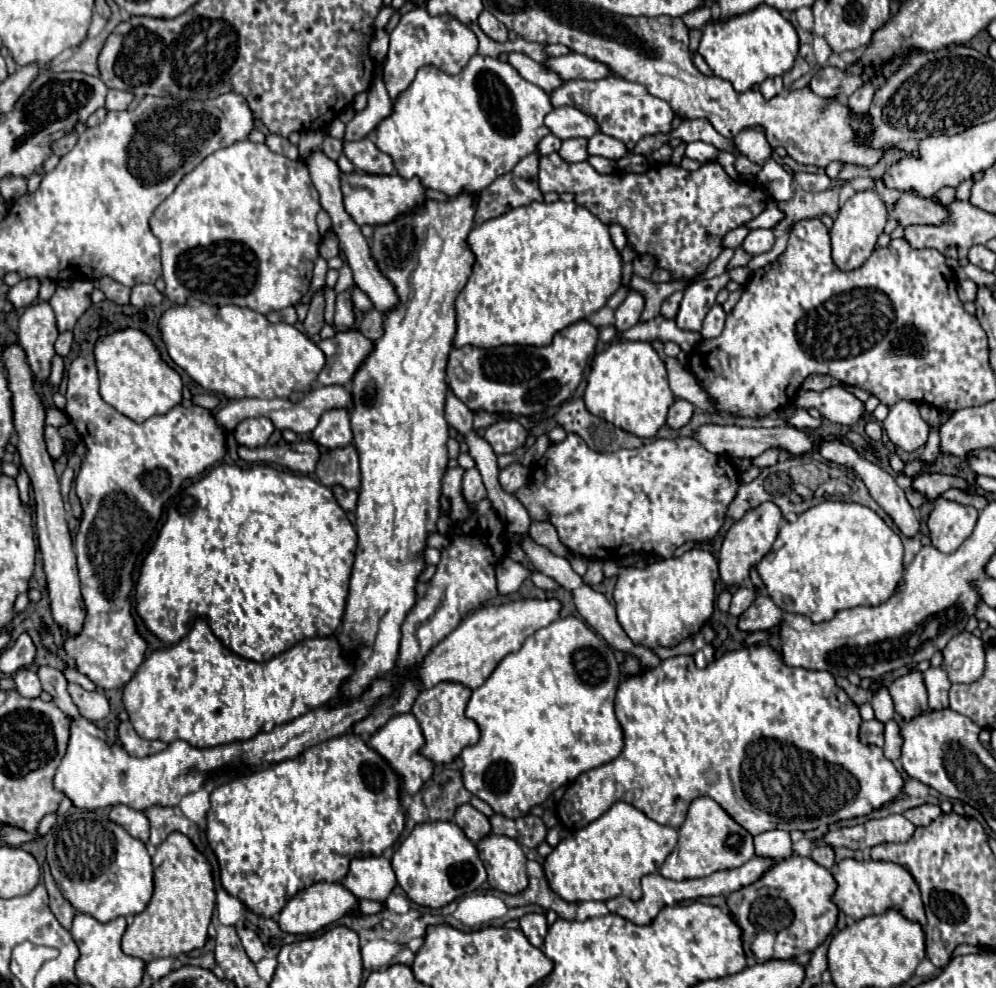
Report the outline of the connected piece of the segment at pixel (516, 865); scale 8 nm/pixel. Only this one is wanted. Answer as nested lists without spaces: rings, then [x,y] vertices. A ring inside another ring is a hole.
[[[490,833],[476,843],[480,859],[488,873],[488,883],[492,889],[516,895],[528,887],[526,875],[526,855],[522,847],[504,835]]]

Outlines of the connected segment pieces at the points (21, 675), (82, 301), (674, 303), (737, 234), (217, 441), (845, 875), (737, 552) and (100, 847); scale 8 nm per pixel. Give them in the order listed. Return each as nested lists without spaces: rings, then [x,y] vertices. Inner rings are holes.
[[[18,669],[14,673],[14,683],[16,683],[16,691],[22,697],[40,697],[40,693],[42,693],[40,679],[30,669]]]
[[[88,279],[72,281],[70,289],[62,289],[62,287],[56,289],[56,293],[50,299],[50,305],[56,313],[56,323],[58,323],[60,333],[68,331],[76,325],[78,317],[90,305],[90,293],[92,291],[94,291],[94,285]]]
[[[682,291],[672,293],[672,295],[662,303],[662,311],[660,311],[660,315],[662,315],[662,317],[666,317],[666,319],[674,319],[674,317],[676,317],[676,313],[678,313],[680,301],[682,301]]]
[[[738,227],[738,229],[730,231],[730,233],[728,233],[728,237],[724,237],[724,247],[734,247],[734,249],[736,249],[736,247],[740,247],[748,233],[750,233],[750,229],[748,229],[748,227]]]
[[[76,357],[70,365],[64,413],[68,415],[68,419],[76,427],[80,441],[88,449],[80,473],[76,477],[76,493],[80,497],[84,513],[74,541],[86,617],[80,633],[70,635],[66,629],[60,627],[60,637],[66,655],[74,659],[76,669],[82,675],[90,677],[102,689],[118,689],[132,679],[132,673],[136,673],[138,665],[144,661],[144,651],[148,647],[144,637],[138,633],[136,621],[130,613],[130,595],[134,591],[132,571],[136,567],[136,561],[156,531],[164,503],[178,493],[180,485],[186,479],[202,475],[208,467],[212,467],[224,457],[226,435],[222,429],[216,429],[216,421],[212,421],[212,411],[196,405],[176,405],[168,413],[154,415],[142,423],[132,421],[100,397],[98,371],[94,359],[86,357]]]
[[[844,859],[838,863],[834,877],[838,883],[834,901],[840,907],[840,911],[844,911],[854,921],[860,921],[868,915],[882,915],[888,909],[896,909],[906,919],[926,925],[926,915],[924,915],[924,905],[920,899],[918,885],[914,883],[912,875],[904,867],[900,867],[896,863],[884,863],[884,861]]]
[[[766,501],[766,503],[760,503],[758,507],[752,507],[744,513],[744,517],[740,521],[736,521],[726,537],[724,537],[724,543],[722,543],[722,549],[720,549],[720,579],[724,581],[726,587],[732,587],[732,585],[742,585],[750,579],[750,567],[756,567],[760,563],[760,559],[768,553],[768,549],[772,547],[776,535],[778,535],[778,529],[782,525],[784,517],[782,517],[782,511],[778,509],[776,503],[772,501]]]
[[[76,811],[58,821],[46,833],[46,861],[62,895],[80,913],[92,915],[100,923],[144,911],[154,883],[152,863],[142,841],[136,841],[120,825],[94,811]]]

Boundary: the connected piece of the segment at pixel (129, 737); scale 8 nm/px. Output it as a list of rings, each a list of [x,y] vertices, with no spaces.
[[[130,721],[120,723],[120,727],[118,727],[118,739],[120,739],[122,749],[128,755],[132,755],[132,757],[148,757],[148,755],[154,755],[154,753],[164,751],[168,747],[162,741],[148,741],[148,739],[138,737],[138,733],[134,731]]]

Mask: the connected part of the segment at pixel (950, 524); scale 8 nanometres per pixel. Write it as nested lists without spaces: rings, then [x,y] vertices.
[[[938,497],[928,515],[928,529],[932,545],[942,553],[956,551],[962,541],[972,533],[978,511],[968,505]]]

